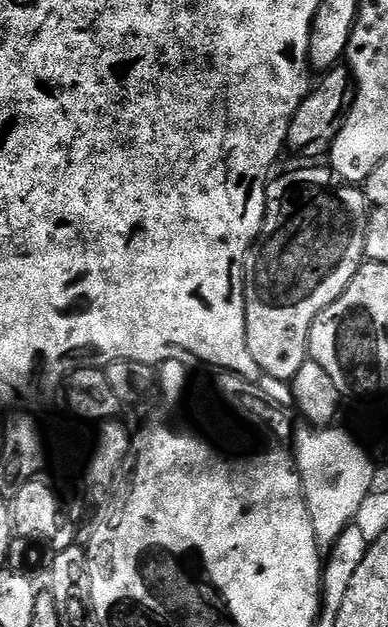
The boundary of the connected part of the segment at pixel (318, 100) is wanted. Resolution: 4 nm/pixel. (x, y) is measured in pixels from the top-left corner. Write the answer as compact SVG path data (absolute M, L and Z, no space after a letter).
M348 68L330 69L320 80L318 85L316 82L315 87L310 88L299 111L295 111L285 140L288 152L291 151L295 156L302 157L305 160L302 162L305 163L316 162L313 161L316 157L324 158L328 154L347 119L349 108L353 106L355 82L353 74L349 72Z

